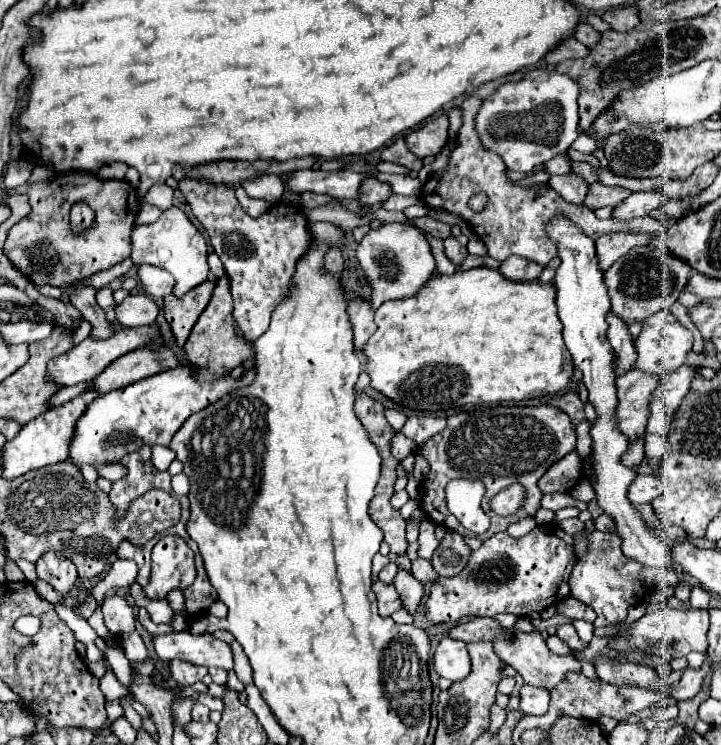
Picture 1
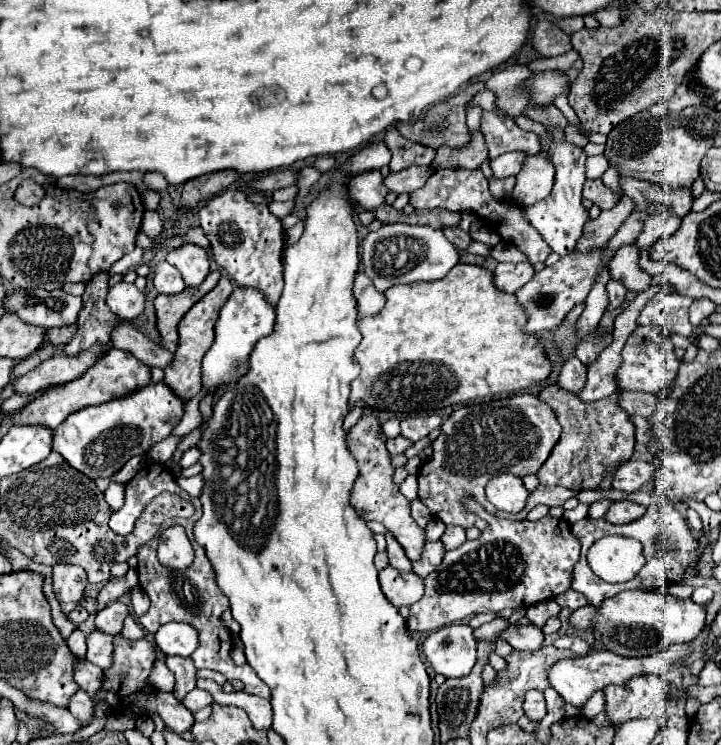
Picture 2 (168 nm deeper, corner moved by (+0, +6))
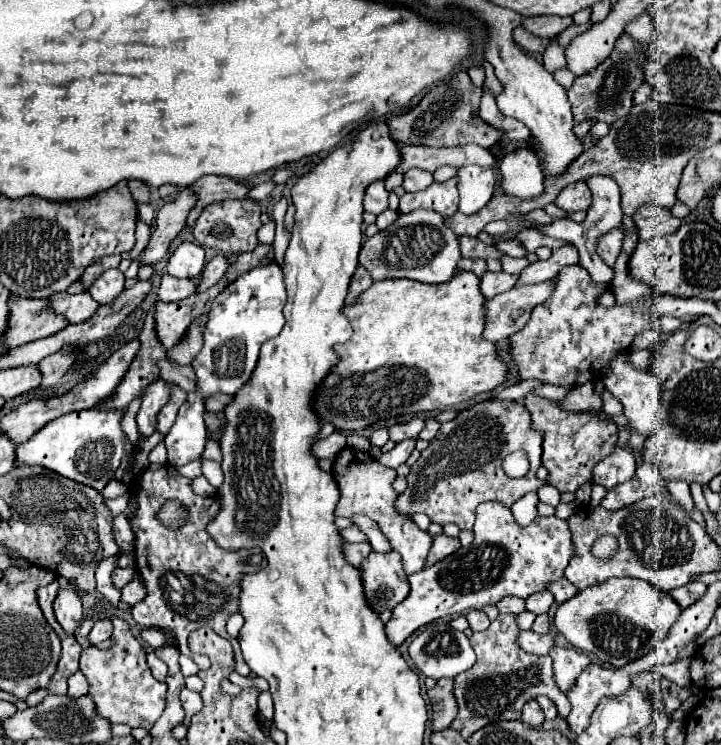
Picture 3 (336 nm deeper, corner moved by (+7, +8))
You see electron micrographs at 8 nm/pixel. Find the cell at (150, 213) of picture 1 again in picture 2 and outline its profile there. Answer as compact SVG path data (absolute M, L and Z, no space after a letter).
M146 210L144 212L144 218L142 218L142 230L148 234L148 236L158 236L160 230L162 230L162 220L158 216L156 210Z

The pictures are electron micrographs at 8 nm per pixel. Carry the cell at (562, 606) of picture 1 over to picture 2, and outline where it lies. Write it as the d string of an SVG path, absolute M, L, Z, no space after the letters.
M568 590L566 594L560 594L560 596L558 596L558 598L554 598L554 600L556 600L562 608L570 608L572 612L588 604L588 602L586 602L586 598L584 598L582 594L578 594L576 590Z

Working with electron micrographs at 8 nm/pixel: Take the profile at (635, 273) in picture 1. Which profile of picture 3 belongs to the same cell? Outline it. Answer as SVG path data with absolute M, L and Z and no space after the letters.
M613 228L611 232L603 234L597 238L597 254L603 258L603 262L607 266L613 266L619 252L621 252L621 244L623 244L623 230L621 228Z

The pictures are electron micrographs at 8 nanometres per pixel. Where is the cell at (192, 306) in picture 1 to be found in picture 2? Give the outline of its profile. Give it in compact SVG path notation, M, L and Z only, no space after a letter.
M210 272L206 280L198 288L186 288L180 294L160 294L154 300L156 316L158 316L158 330L162 336L162 346L168 350L178 348L178 324L184 318L186 310L190 310L204 294L208 294L216 282L220 280L220 272Z

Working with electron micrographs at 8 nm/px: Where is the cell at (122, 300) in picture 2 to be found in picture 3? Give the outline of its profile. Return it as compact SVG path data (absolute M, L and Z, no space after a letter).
M105 270L91 286L89 286L89 294L95 296L95 300L99 300L101 304L107 304L107 300L113 300L115 296L119 296L119 292L123 292L123 282L125 276L121 270Z

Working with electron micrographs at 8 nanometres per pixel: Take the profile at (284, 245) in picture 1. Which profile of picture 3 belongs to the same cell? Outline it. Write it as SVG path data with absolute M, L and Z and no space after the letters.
M241 198L241 200L223 200L223 202L213 202L209 204L195 228L193 228L193 236L201 246L209 246L209 248L217 248L219 252L223 252L225 256L233 256L233 254L241 254L241 252L249 252L257 246L257 230L261 226L261 210L259 204L249 200L249 198Z

